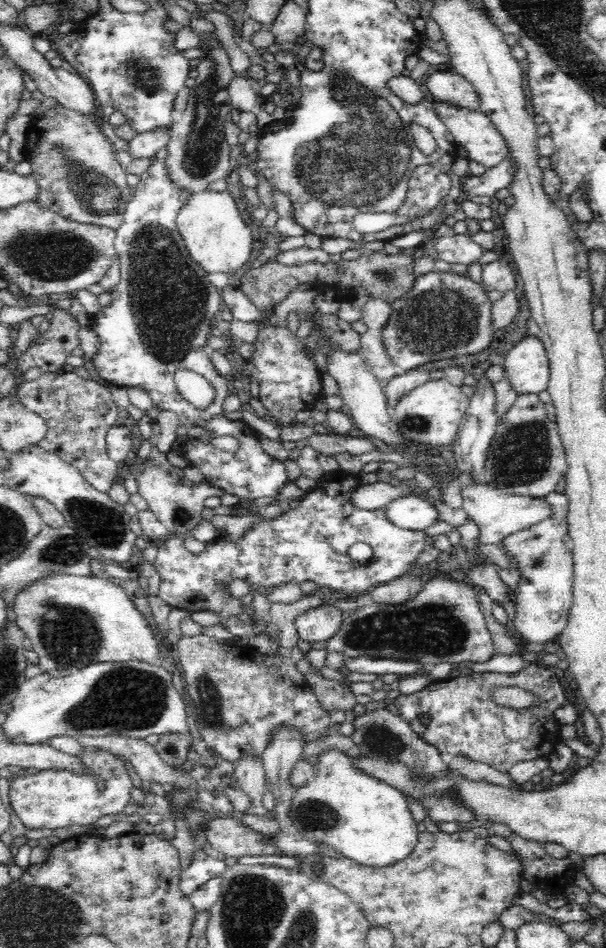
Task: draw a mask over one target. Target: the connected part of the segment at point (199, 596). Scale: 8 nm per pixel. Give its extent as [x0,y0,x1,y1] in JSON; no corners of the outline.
[153,469,426,624]

